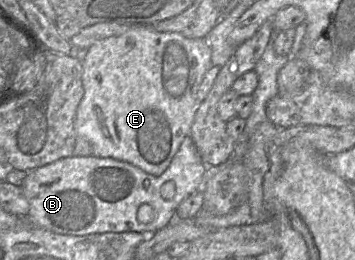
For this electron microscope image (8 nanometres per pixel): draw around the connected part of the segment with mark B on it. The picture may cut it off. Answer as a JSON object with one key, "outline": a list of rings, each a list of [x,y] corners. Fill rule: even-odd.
{"outline":[[[191,136],[184,138],[170,165],[159,176],[148,174],[132,164],[114,158],[93,155],[66,157],[27,173],[21,185],[29,202],[29,212],[24,220],[31,226],[63,235],[83,236],[108,232],[140,232],[151,235],[177,219],[179,204],[189,195],[201,190],[205,179],[206,168]],[[168,181],[174,183],[175,194],[170,199],[164,199],[160,188]]]}

